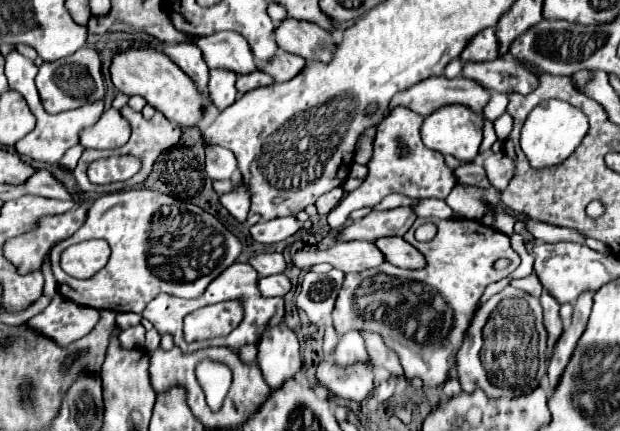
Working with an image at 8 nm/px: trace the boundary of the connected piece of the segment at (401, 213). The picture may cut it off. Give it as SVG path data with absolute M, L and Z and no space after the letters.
M399 207L391 211L371 211L367 217L345 225L337 233L337 241L369 241L375 243L381 237L403 237L415 221L411 207Z

